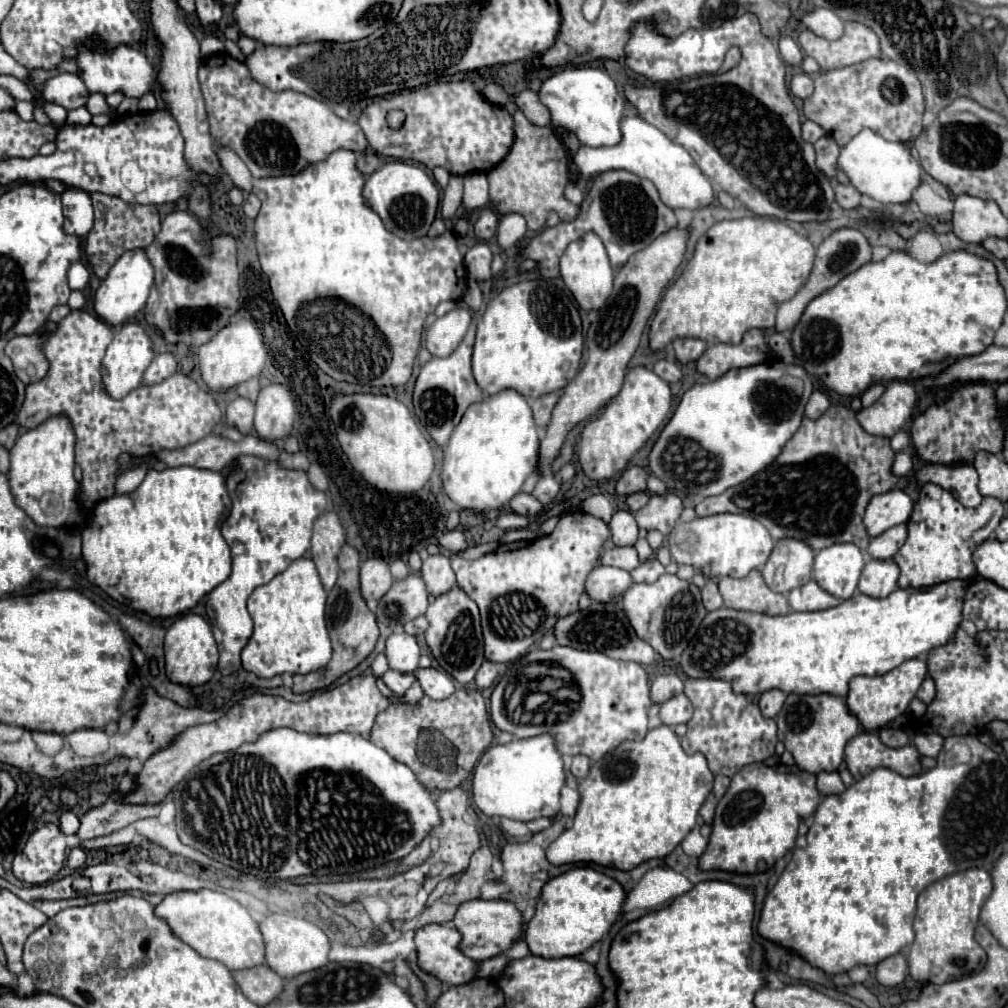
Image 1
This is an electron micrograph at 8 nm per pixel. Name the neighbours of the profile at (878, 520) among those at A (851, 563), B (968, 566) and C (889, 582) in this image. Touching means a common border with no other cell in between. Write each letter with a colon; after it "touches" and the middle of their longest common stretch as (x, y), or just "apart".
A: apart
B: touches (911, 513)
C: apart

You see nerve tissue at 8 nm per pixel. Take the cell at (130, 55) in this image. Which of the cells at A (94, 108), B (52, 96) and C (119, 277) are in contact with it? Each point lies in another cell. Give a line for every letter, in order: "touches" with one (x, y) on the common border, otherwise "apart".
A: touches (98, 93)
B: touches (85, 83)
C: apart

